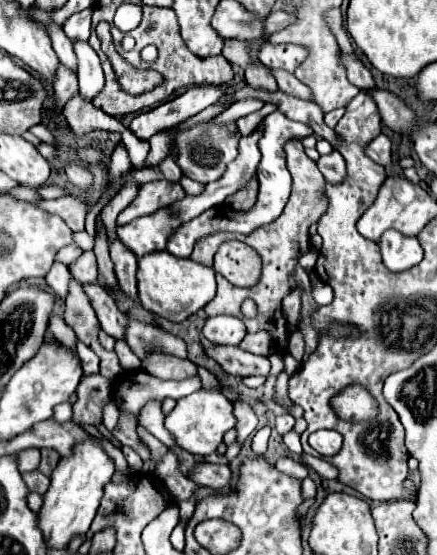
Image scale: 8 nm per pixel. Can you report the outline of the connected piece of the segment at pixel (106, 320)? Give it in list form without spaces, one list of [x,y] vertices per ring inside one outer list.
[[[86,284],[82,286],[86,296],[90,298],[92,308],[96,310],[100,330],[104,330],[112,338],[124,338],[124,328],[126,328],[126,318],[118,310],[116,302],[108,296],[108,292],[98,286],[98,284]]]

